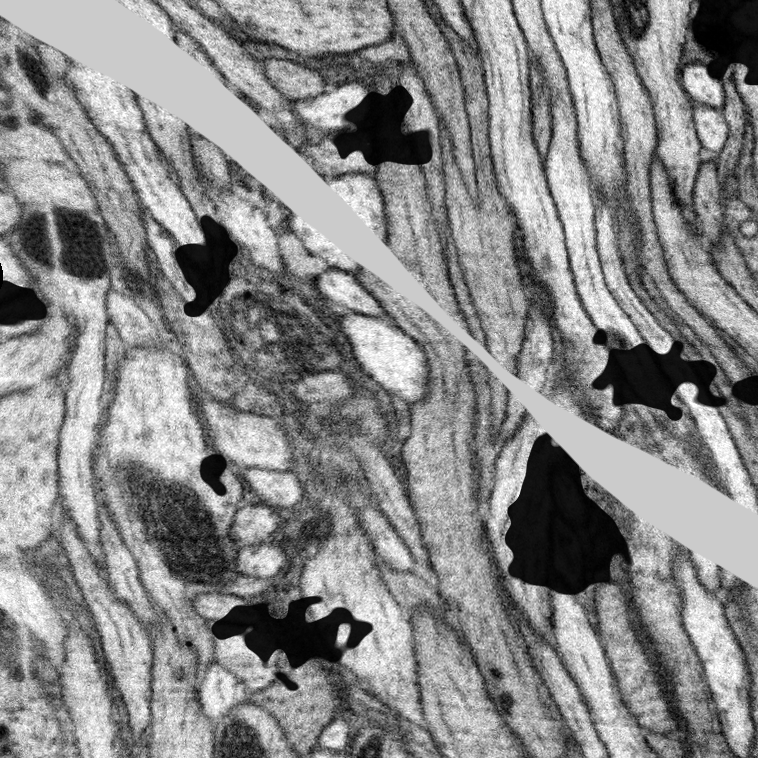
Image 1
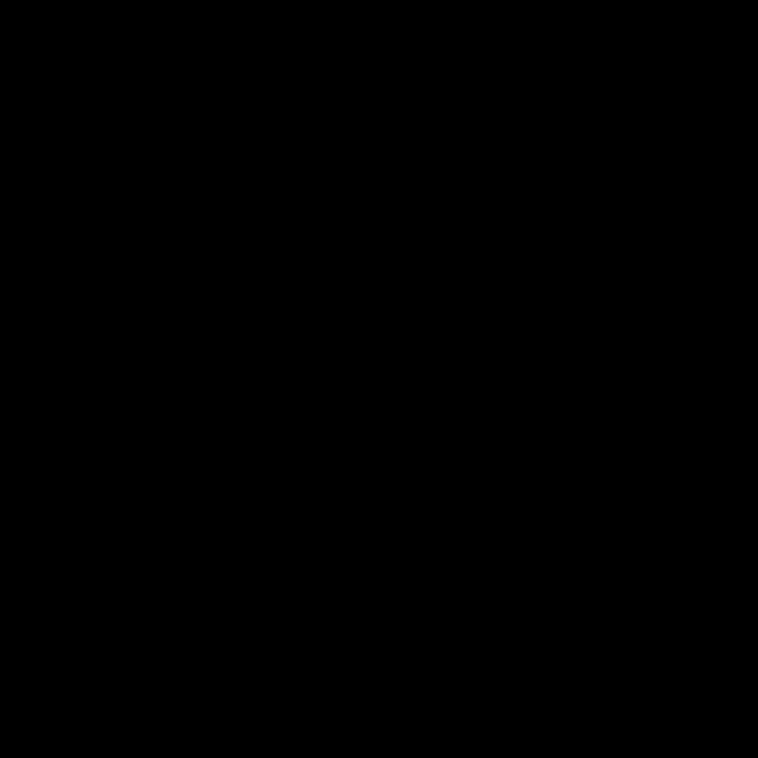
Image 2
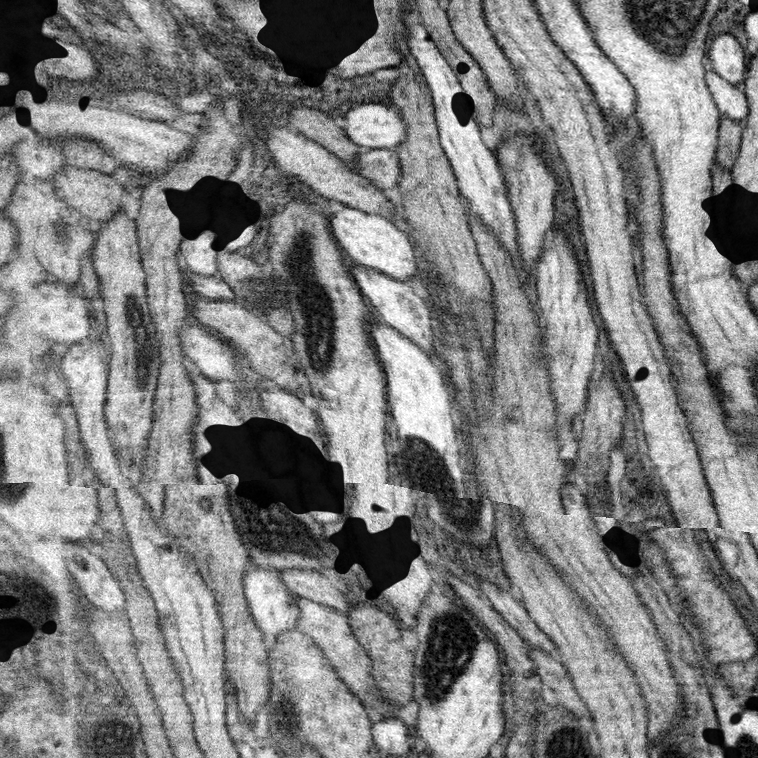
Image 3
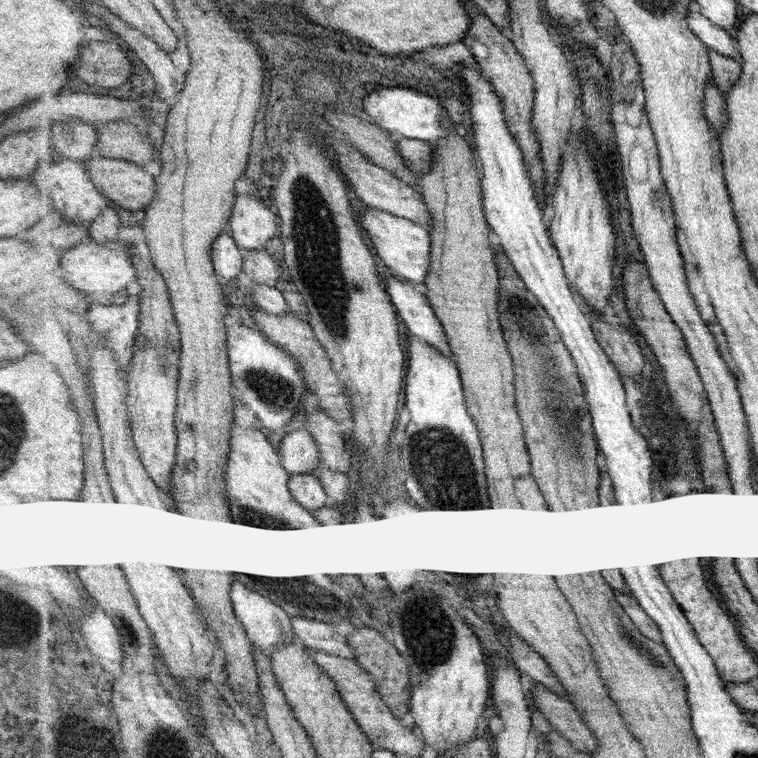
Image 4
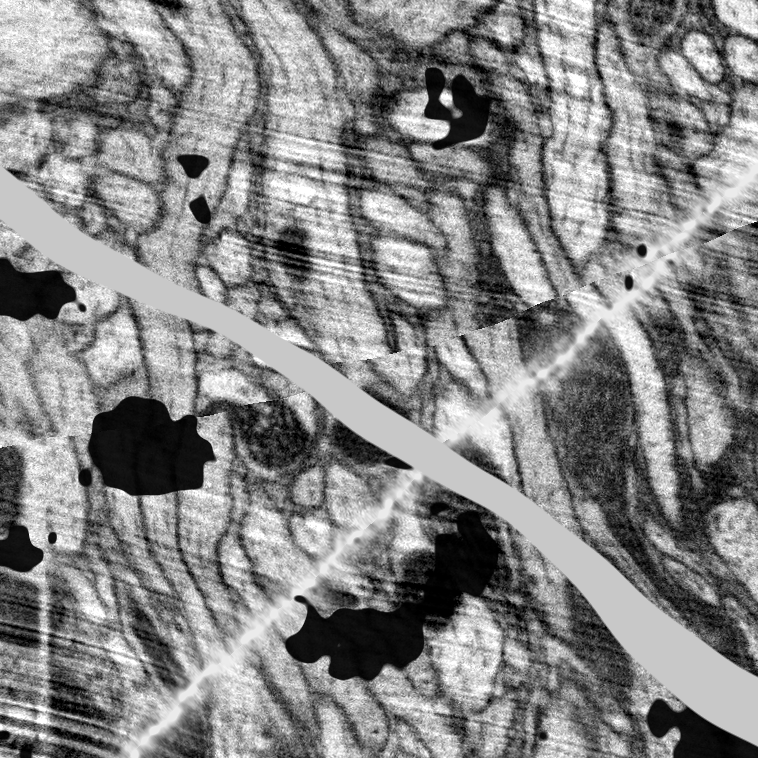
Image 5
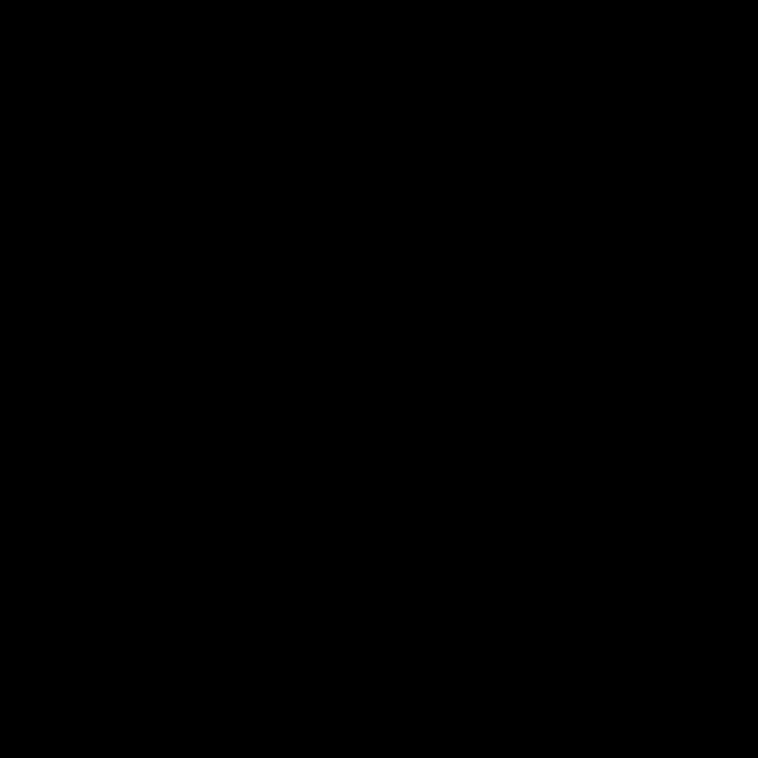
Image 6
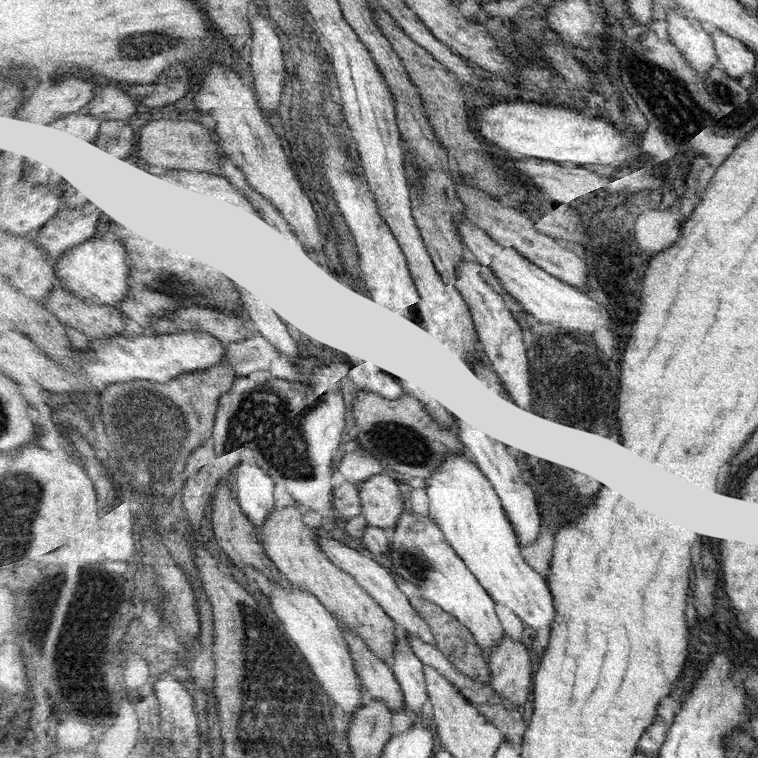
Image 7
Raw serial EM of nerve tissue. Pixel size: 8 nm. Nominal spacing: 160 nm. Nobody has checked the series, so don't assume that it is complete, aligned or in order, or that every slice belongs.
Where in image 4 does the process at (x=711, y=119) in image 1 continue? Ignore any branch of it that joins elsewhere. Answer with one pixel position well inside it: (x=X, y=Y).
(x=720, y=39)

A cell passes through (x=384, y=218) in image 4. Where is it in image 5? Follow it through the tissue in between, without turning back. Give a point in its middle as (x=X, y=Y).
(x=409, y=269)

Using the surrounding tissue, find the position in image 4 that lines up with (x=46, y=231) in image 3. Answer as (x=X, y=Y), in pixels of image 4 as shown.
(x=62, y=211)

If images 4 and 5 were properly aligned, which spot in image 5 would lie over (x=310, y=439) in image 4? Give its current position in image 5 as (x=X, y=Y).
(x=304, y=478)

